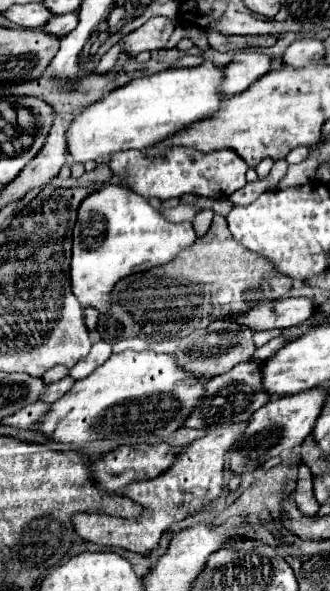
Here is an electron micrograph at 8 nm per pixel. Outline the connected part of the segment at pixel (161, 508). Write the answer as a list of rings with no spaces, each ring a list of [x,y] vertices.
[[[228,424],[222,426],[184,448],[184,452],[176,458],[174,466],[148,482],[138,482],[126,486],[122,494],[130,496],[134,502],[146,506],[146,514],[138,518],[116,518],[108,514],[76,514],[74,528],[76,532],[94,544],[100,546],[120,546],[138,554],[148,554],[158,548],[160,536],[174,520],[184,520],[186,516],[202,510],[202,506],[210,504],[214,498],[222,494],[222,480],[224,480],[224,456],[234,446],[236,440],[242,438],[246,424]]]

